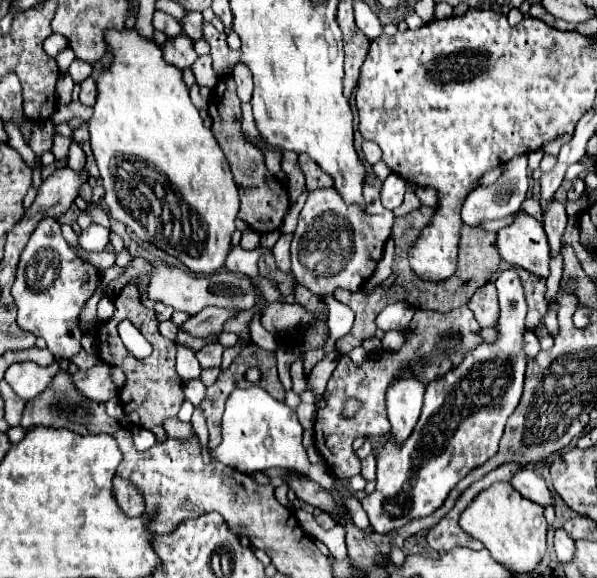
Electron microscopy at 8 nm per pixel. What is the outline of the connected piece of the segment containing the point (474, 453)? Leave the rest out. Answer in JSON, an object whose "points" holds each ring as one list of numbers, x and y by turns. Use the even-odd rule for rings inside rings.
{"points":[[506,269,498,275,494,281,498,289,498,299,500,299,500,315,496,323,498,331,498,341,492,345,478,345,472,349,472,353,466,353,464,361,456,365,456,369,450,369,444,377,428,383,426,395,424,395,424,407,422,415,418,419,418,425,414,427,412,435,398,443,392,435,384,445,378,447,378,457,376,457,376,489,372,495,360,499,360,503,368,513,370,525,378,533,388,533,394,529,404,527,408,521,424,517,434,513,448,493,456,487,460,479,464,479,474,467,486,463,490,457,498,453,498,443,504,433,506,419,510,413,516,409,520,397,522,397,522,387,524,387,524,373,526,373,526,363,528,357,524,353,524,319,526,319,526,297,524,289,520,283,520,277,516,269]]}

